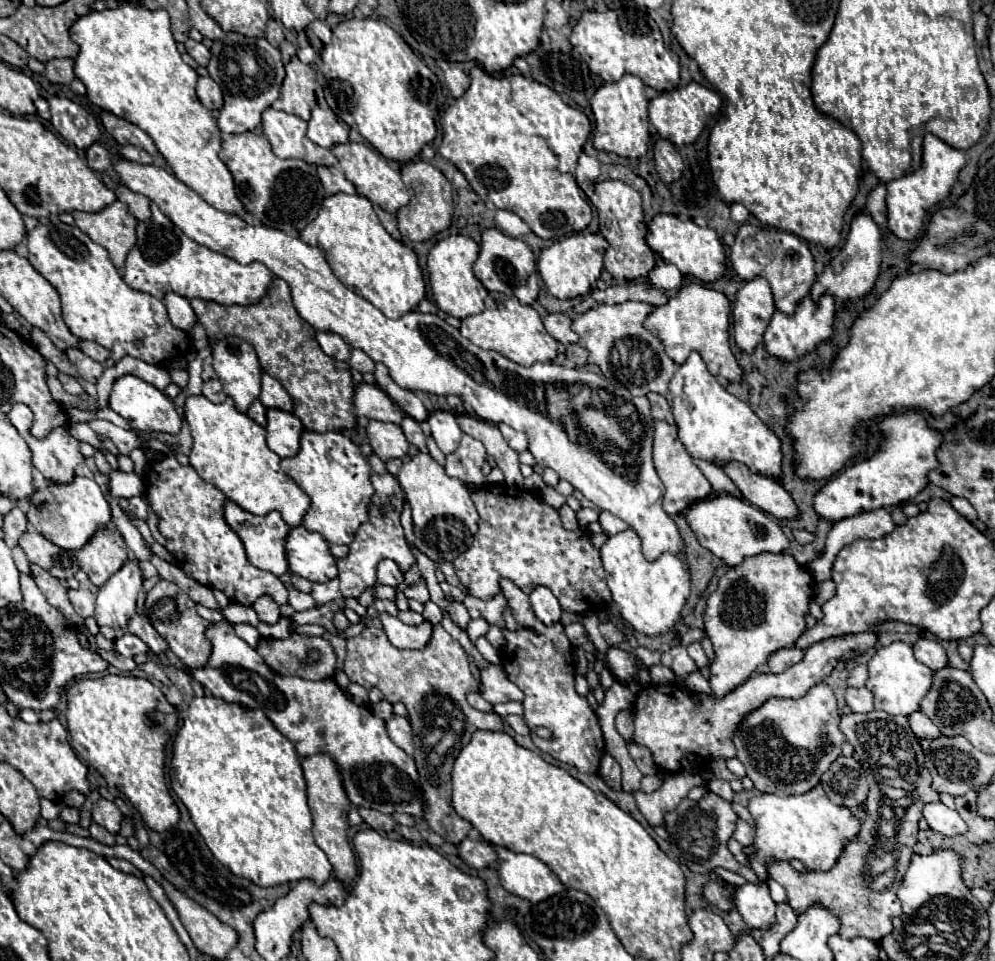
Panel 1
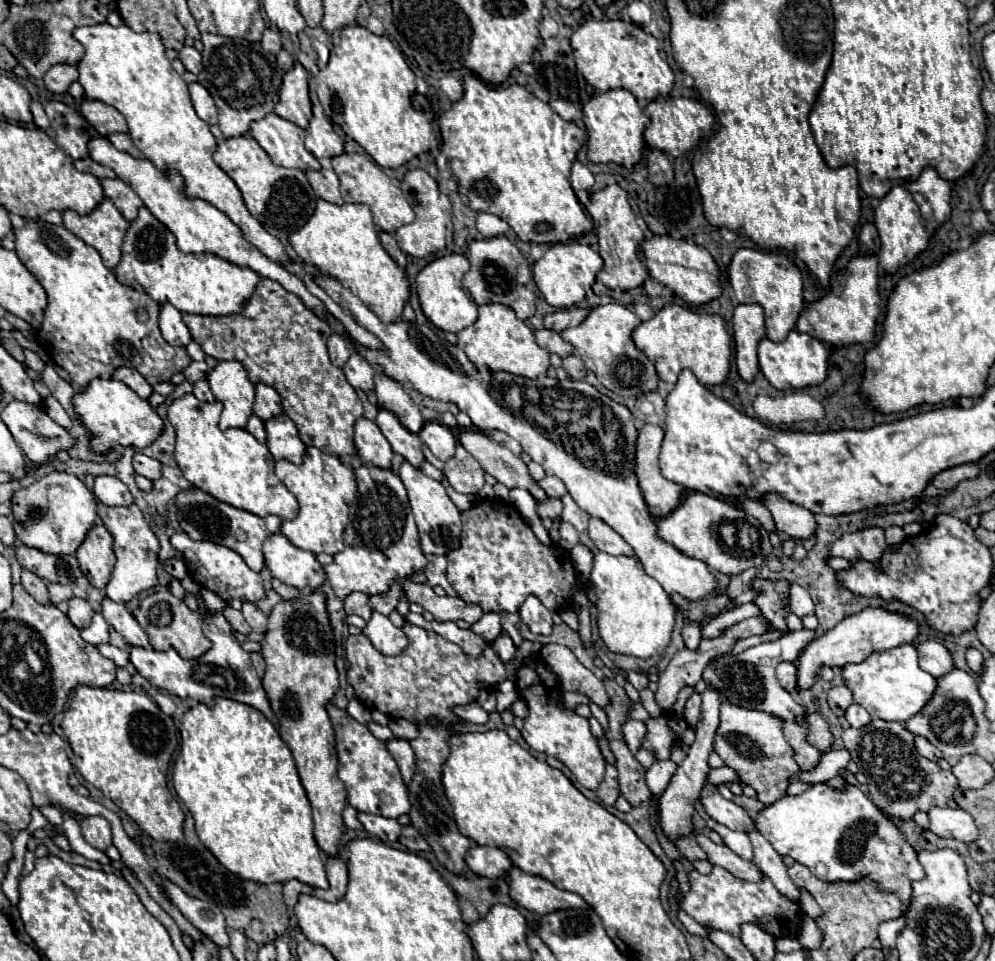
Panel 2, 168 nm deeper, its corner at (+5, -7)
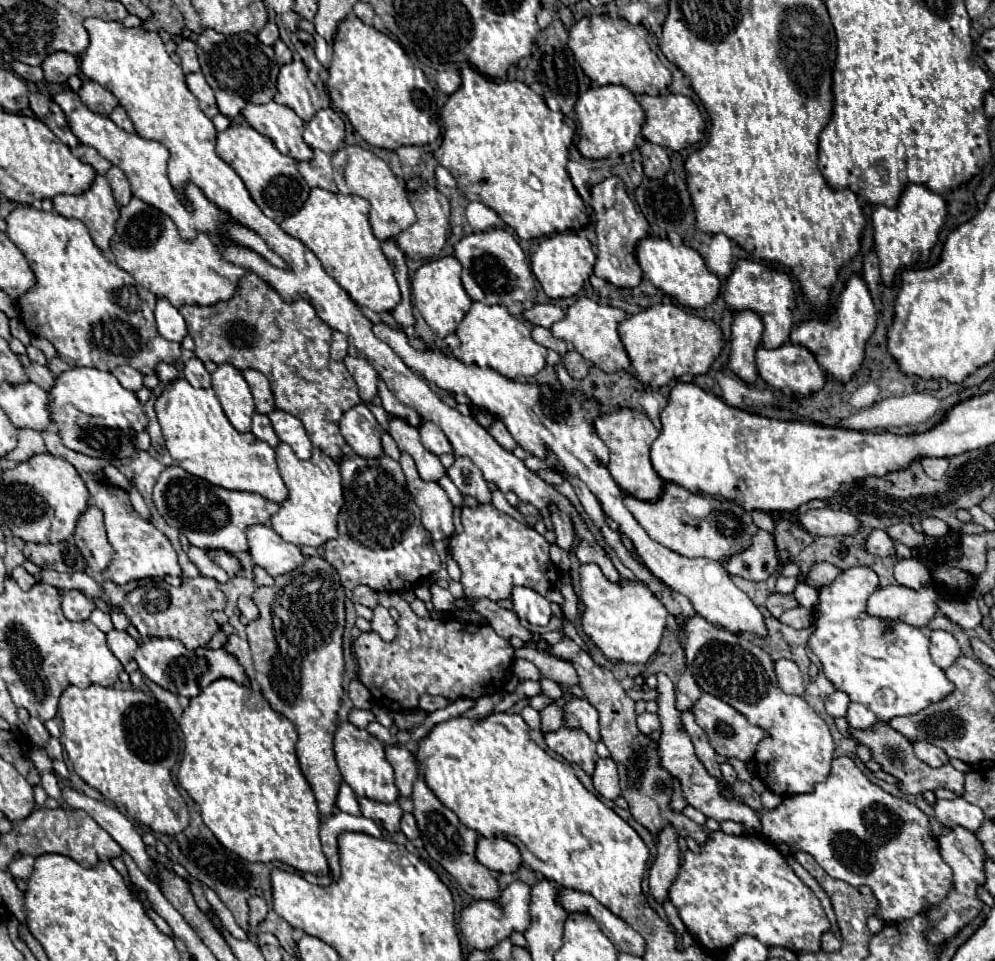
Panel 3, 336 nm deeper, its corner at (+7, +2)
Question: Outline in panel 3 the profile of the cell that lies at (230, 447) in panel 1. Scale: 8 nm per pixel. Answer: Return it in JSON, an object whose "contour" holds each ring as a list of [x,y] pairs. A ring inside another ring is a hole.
{"contour":[[[176,379],[156,399],[154,409],[172,459],[188,473],[224,489],[258,493],[274,503],[288,497],[274,449],[252,433],[238,433],[226,419],[214,389],[194,389],[186,379]]]}

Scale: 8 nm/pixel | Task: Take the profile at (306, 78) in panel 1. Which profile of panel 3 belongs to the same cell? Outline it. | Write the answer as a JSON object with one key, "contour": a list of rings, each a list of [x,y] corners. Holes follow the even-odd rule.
{"contour":[[[292,61],[288,65],[282,65],[278,73],[278,91],[274,95],[276,103],[296,111],[296,115],[304,121],[304,127],[318,113],[314,112],[312,101],[316,107],[320,107],[318,92],[315,84],[309,79],[308,71],[302,61]]]}

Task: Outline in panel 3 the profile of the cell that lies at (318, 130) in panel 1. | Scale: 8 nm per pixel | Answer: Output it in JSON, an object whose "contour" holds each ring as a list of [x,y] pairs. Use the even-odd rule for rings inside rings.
{"contour":[[[322,109],[304,127],[304,143],[324,153],[336,153],[344,143],[344,121],[332,109]]]}

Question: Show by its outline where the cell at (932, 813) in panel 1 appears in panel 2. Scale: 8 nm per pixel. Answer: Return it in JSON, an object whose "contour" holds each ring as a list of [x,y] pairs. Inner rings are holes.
{"contour":[[[930,808],[928,818],[930,818],[930,832],[934,832],[940,838],[956,838],[960,842],[972,842],[978,838],[974,820],[964,810]]]}

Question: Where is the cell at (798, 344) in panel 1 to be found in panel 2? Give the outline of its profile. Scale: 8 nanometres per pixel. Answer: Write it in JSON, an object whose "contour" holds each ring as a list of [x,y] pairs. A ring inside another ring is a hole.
{"contour":[[[792,330],[786,336],[786,340],[782,340],[782,342],[762,338],[758,344],[758,364],[760,364],[760,370],[764,372],[764,376],[768,378],[768,382],[778,390],[806,388],[806,386],[824,382],[826,368],[828,368],[828,352],[818,338]]]}

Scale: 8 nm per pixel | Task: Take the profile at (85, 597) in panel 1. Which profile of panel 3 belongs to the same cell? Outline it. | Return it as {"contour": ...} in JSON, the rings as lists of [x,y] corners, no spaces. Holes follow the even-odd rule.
{"contour":[[[62,591],[62,611],[70,621],[84,621],[94,611],[94,603],[80,591]]]}

